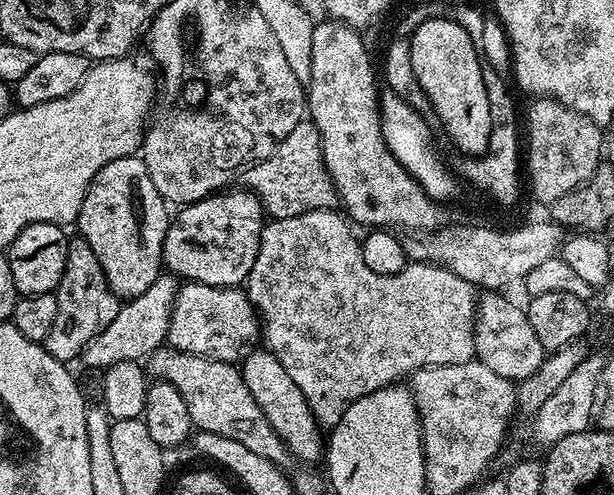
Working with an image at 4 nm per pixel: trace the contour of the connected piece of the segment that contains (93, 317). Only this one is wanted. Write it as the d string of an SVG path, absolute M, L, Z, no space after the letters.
M75 234L67 241L65 254L65 274L59 287L54 291L57 298L57 319L53 321L53 330L49 330L45 347L53 358L64 362L82 357L84 346L97 334L117 318L121 307L120 297L109 286L105 272L101 270L101 262L97 262L97 254L93 254L93 246L85 242L83 237Z

